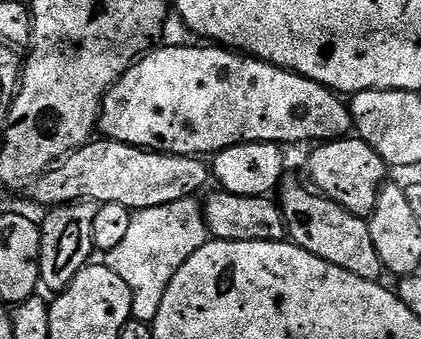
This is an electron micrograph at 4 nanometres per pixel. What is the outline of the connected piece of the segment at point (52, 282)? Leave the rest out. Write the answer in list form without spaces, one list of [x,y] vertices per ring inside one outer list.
[[[80,200],[78,204],[65,204],[55,206],[50,209],[51,212],[44,220],[41,220],[41,250],[39,251],[39,278],[42,287],[48,288],[51,294],[58,294],[67,288],[73,278],[77,278],[77,274],[85,265],[92,263],[93,256],[91,252],[96,251],[95,243],[93,242],[93,218],[97,218],[97,210],[99,205],[92,200]]]

